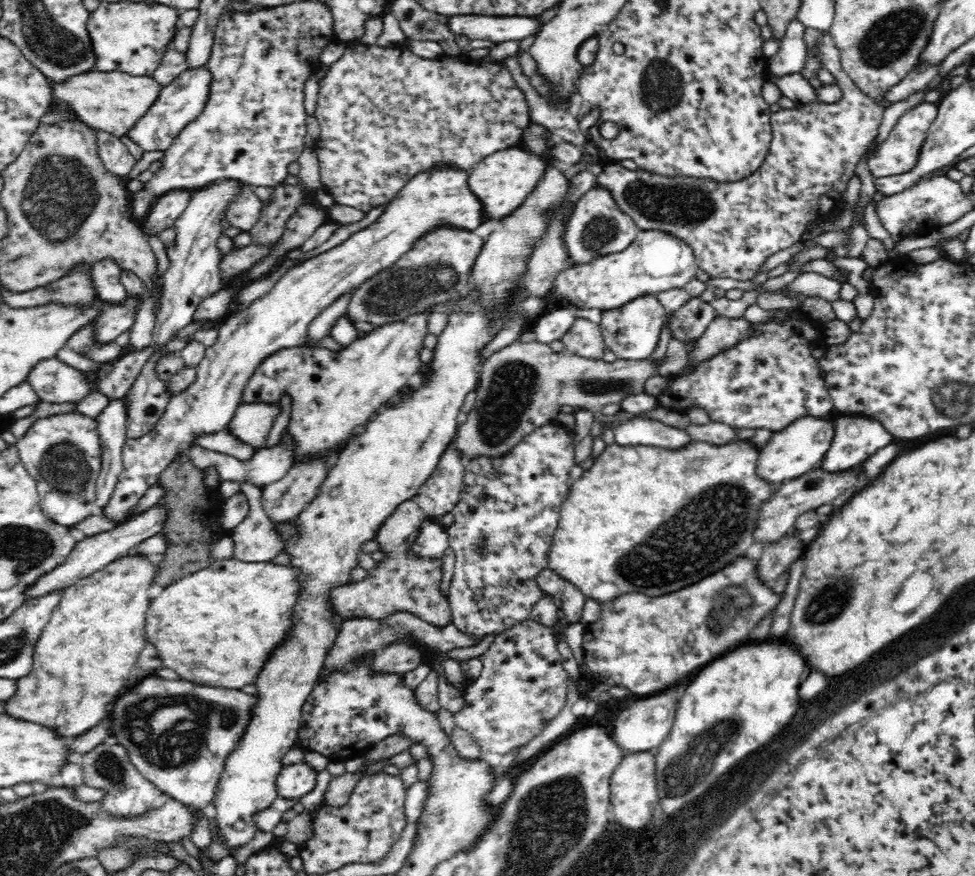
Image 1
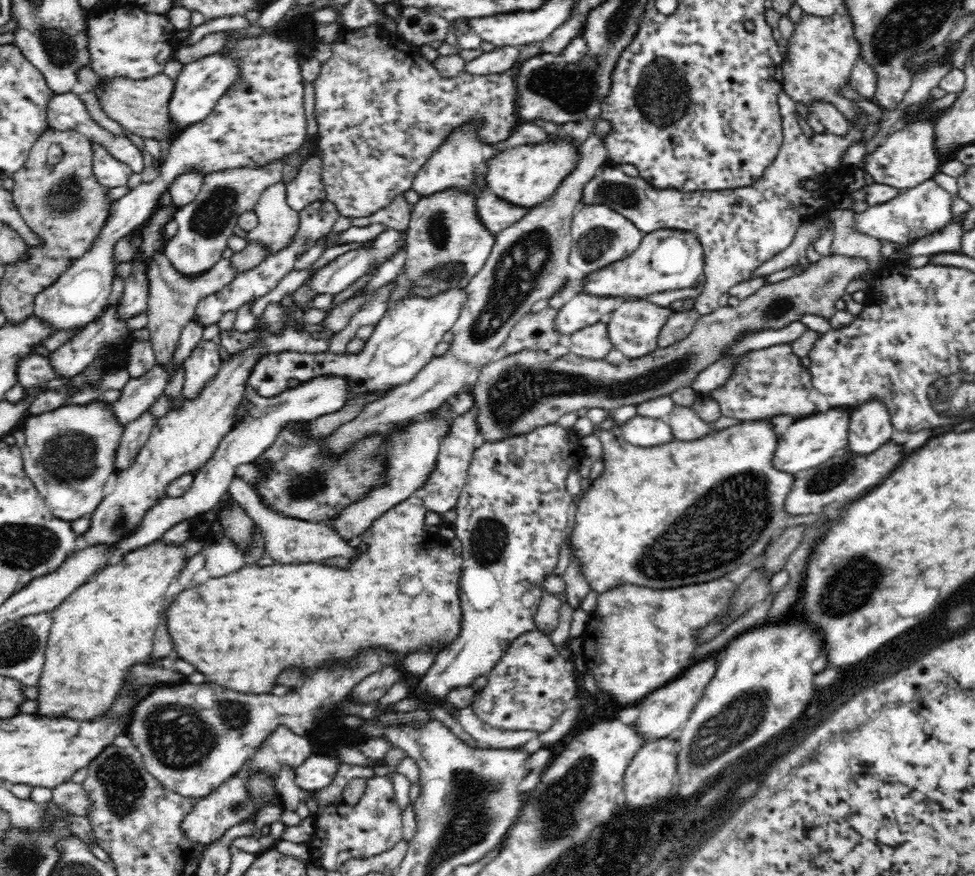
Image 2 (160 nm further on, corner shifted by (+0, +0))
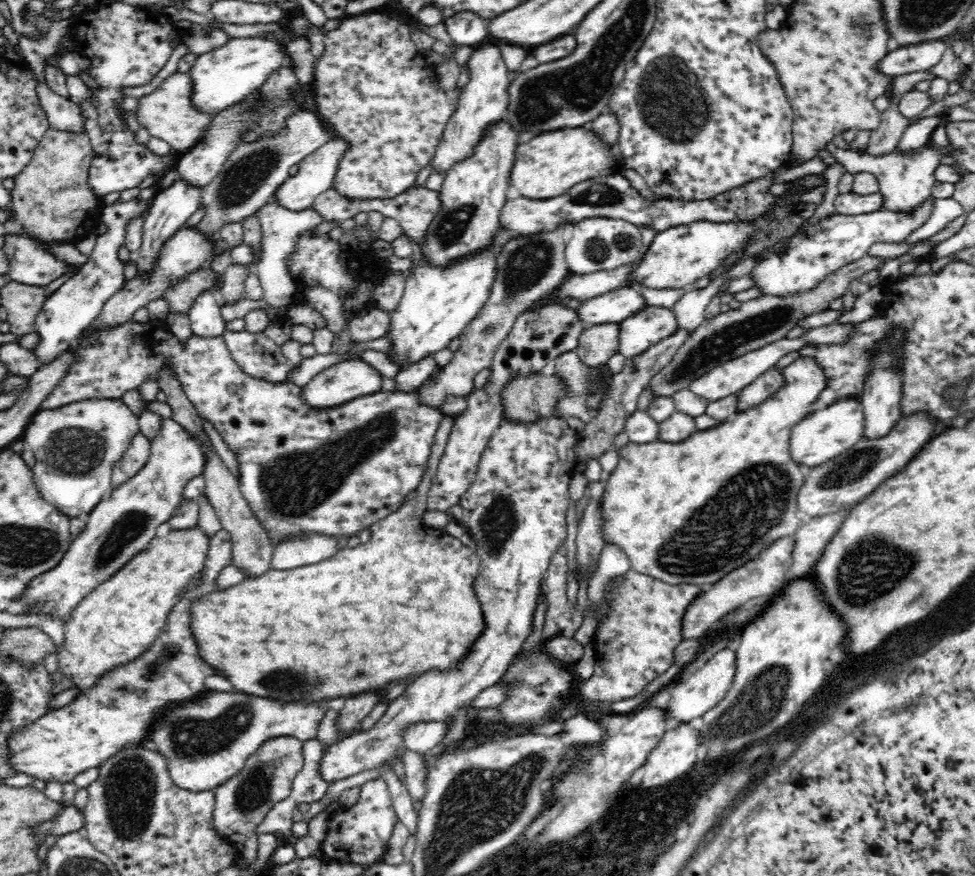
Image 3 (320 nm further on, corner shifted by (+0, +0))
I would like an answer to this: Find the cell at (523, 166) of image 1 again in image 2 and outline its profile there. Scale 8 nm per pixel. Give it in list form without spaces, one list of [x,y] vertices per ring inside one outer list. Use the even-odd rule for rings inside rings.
[[[548,134],[546,142],[525,144],[506,149],[487,164],[487,186],[500,198],[516,206],[536,206],[546,202],[559,189],[563,178],[566,178],[580,160],[579,147],[574,140],[566,140],[557,134]]]

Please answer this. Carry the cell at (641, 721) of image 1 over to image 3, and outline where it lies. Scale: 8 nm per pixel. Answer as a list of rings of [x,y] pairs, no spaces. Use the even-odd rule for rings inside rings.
[[[726,648],[714,654],[712,659],[702,668],[696,670],[686,682],[673,683],[674,689],[670,694],[665,710],[668,716],[674,716],[680,723],[690,723],[690,720],[704,717],[727,694],[733,685],[737,673],[737,654],[735,648]]]

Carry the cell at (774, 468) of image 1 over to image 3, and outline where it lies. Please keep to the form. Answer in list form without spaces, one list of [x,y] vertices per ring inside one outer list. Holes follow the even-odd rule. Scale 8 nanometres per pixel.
[[[858,397],[838,398],[833,404],[814,411],[808,418],[802,419],[791,430],[790,450],[792,458],[803,467],[811,470],[812,466],[843,454],[865,436],[864,407]]]

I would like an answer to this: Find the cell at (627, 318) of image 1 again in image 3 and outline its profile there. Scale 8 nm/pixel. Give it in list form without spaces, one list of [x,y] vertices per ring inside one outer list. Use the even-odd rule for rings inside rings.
[[[648,306],[642,312],[619,322],[619,353],[626,359],[637,357],[657,342],[672,336],[678,329],[672,309]]]

